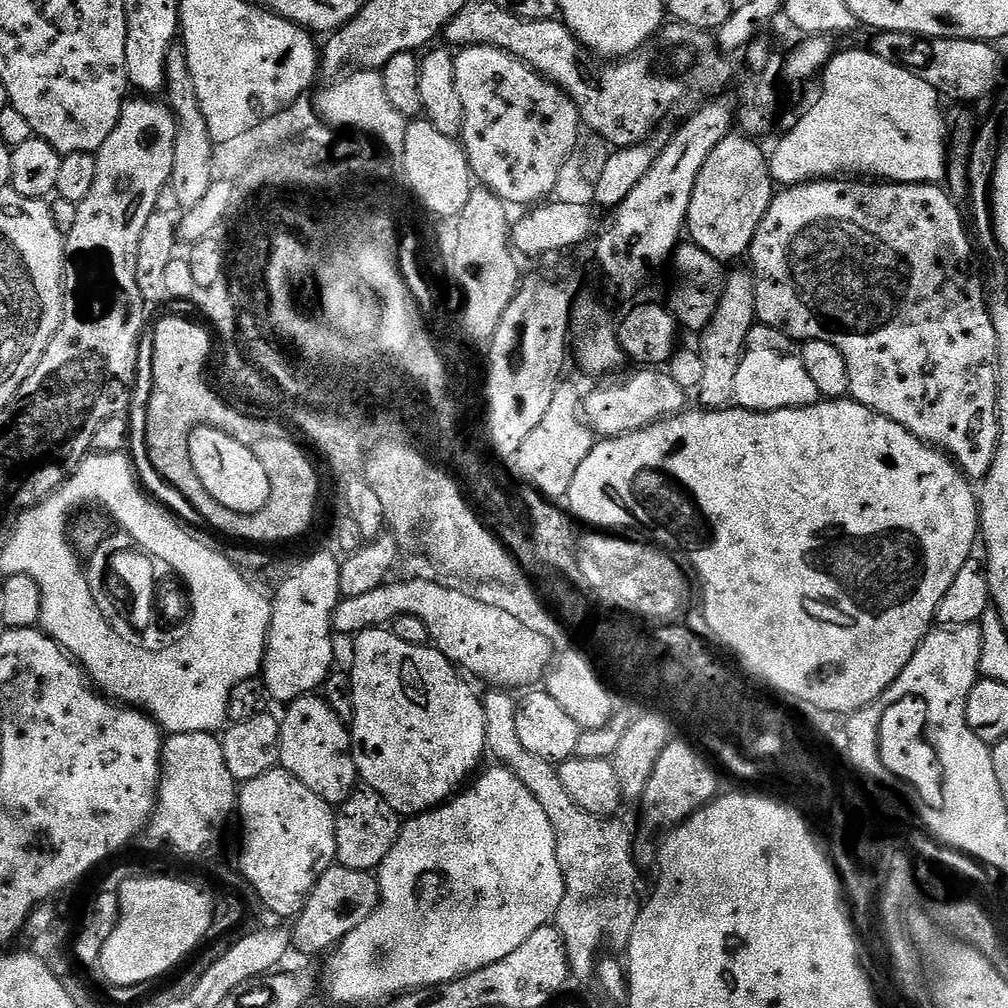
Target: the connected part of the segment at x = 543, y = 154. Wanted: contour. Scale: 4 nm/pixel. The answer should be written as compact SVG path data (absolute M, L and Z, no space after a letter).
M485 44L461 48L455 53L454 82L458 86L458 98L462 98L464 111L462 147L468 155L473 177L509 206L536 206L547 201L572 151L577 151L582 140L580 115L572 99L555 82L539 76L528 64L501 48L491 48Z

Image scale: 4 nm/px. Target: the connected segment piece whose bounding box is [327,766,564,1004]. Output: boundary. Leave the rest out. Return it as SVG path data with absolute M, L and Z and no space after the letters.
M503 766L492 767L496 768L486 769L485 767L463 791L441 804L439 808L431 808L428 812L422 812L419 816L403 821L400 837L394 842L390 854L378 869L379 906L373 910L370 918L366 918L366 922L362 922L362 926L350 930L350 934L346 934L346 938L340 941L335 951L327 957L329 958L328 992L332 995L334 1003L380 1004L383 1000L391 1001L404 992L411 992L414 988L429 988L431 984L445 984L465 976L467 972L482 970L506 958L506 954L514 954L514 950L518 950L518 946L522 946L522 942L526 942L526 938L530 938L534 930L545 927L555 917L564 897L564 875L556 857L554 826L550 826L550 818L546 818L546 810L538 806L538 798L534 798L534 794L530 794L530 790L526 790L526 786L518 782L518 778L514 778L511 770Z

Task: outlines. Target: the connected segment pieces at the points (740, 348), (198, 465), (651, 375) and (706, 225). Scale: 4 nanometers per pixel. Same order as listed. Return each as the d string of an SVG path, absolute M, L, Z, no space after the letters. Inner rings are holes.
M729 271L718 310L714 310L714 318L710 318L698 336L698 351L702 358L702 382L698 389L701 409L726 408L735 401L734 377L738 375L738 366L742 366L744 347L756 323L756 282L753 273Z
M194 428L190 438L190 454L202 486L206 486L206 490L210 490L210 494L214 494L222 506L250 514L262 510L266 502L270 502L270 478L255 451L244 444L247 443L243 439L222 430Z
M644 366L641 367L639 370L640 372L632 372L629 376L624 376L621 380L616 380L618 378L609 379L607 382L609 384L604 384L601 388L596 388L593 390L592 393L585 395L582 400L582 419L585 424L588 425L589 428L592 429L593 433L597 437L600 438L611 438L614 436L624 436L628 432L637 432L640 428L645 428L646 426L650 426L651 424L657 424L660 420L667 420L669 416L675 416L683 411L685 411L686 404L684 404L684 396L686 396L686 390L682 386L678 386L678 382L674 382L674 378L669 376L667 371L664 370L657 370L655 367L652 366Z
M730 134L710 150L710 158L706 158L706 166L698 174L694 182L694 194L690 198L690 210L688 211L688 223L686 232L691 243L697 244L702 250L706 250L715 260L727 262L736 260L739 256L749 255L752 239L766 214L766 210L772 205L774 195L774 181L769 157L759 148L755 139L743 134Z

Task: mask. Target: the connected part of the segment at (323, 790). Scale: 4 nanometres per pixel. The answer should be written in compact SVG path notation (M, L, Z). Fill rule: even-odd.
M320 694L300 696L291 701L280 720L280 762L279 767L285 768L302 786L310 786L318 798L328 804L339 806L345 804L358 788L358 769L356 760L352 756L352 733L349 725L340 721L341 713L328 703Z

